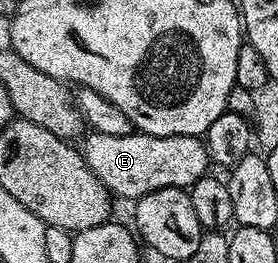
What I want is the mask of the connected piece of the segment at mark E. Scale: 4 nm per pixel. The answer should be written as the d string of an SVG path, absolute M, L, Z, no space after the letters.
M133 131L122 135L102 135L101 133L89 132L88 138L82 146L84 162L90 167L109 194L120 197L132 197L139 199L147 193L153 193L159 189L188 189L199 177L205 176L206 167L209 166L208 153L204 148L204 142L199 137L187 137L186 135L150 135Z

